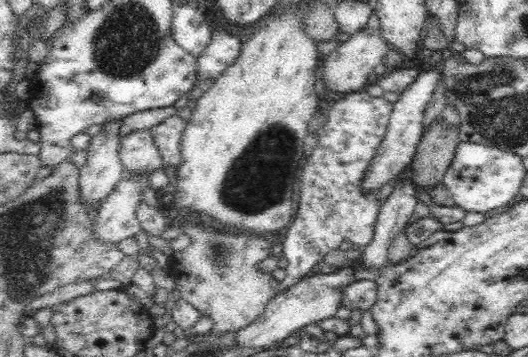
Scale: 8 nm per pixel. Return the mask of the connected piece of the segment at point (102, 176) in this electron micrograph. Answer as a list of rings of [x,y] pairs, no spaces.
[[[124,117],[119,119],[107,119],[101,123],[100,131],[93,135],[86,147],[86,163],[80,167],[79,188],[81,188],[81,198],[83,198],[88,207],[100,205],[101,200],[105,200],[119,181],[125,177],[124,165],[119,157],[120,150],[120,131]]]

